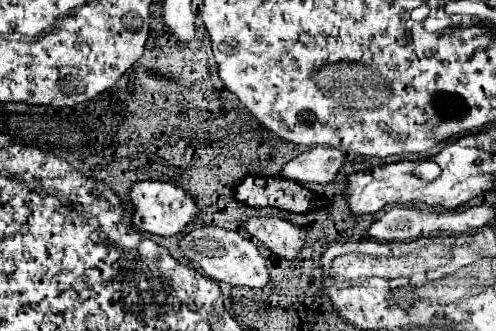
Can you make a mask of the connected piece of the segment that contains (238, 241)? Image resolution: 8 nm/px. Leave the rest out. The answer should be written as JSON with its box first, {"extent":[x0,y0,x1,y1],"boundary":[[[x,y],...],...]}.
{"extent":[178,226,268,288],"boundary":[[[196,226],[182,236],[178,246],[188,262],[198,264],[206,276],[218,282],[226,282],[232,286],[250,286],[250,288],[260,288],[268,282],[266,260],[262,258],[258,246],[254,246],[252,240],[244,238],[236,230],[226,230],[220,226]]]}

